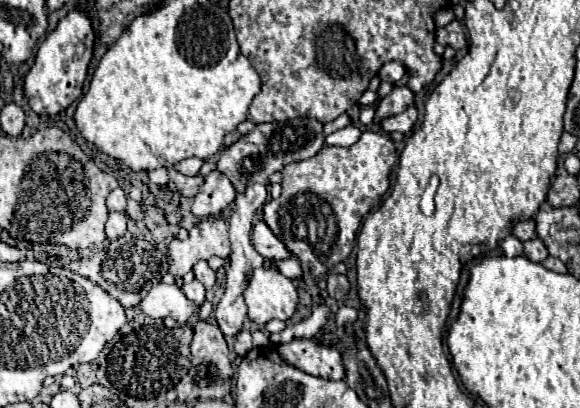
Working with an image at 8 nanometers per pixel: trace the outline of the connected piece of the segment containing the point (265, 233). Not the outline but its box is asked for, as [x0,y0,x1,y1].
[252,222,290,260]

